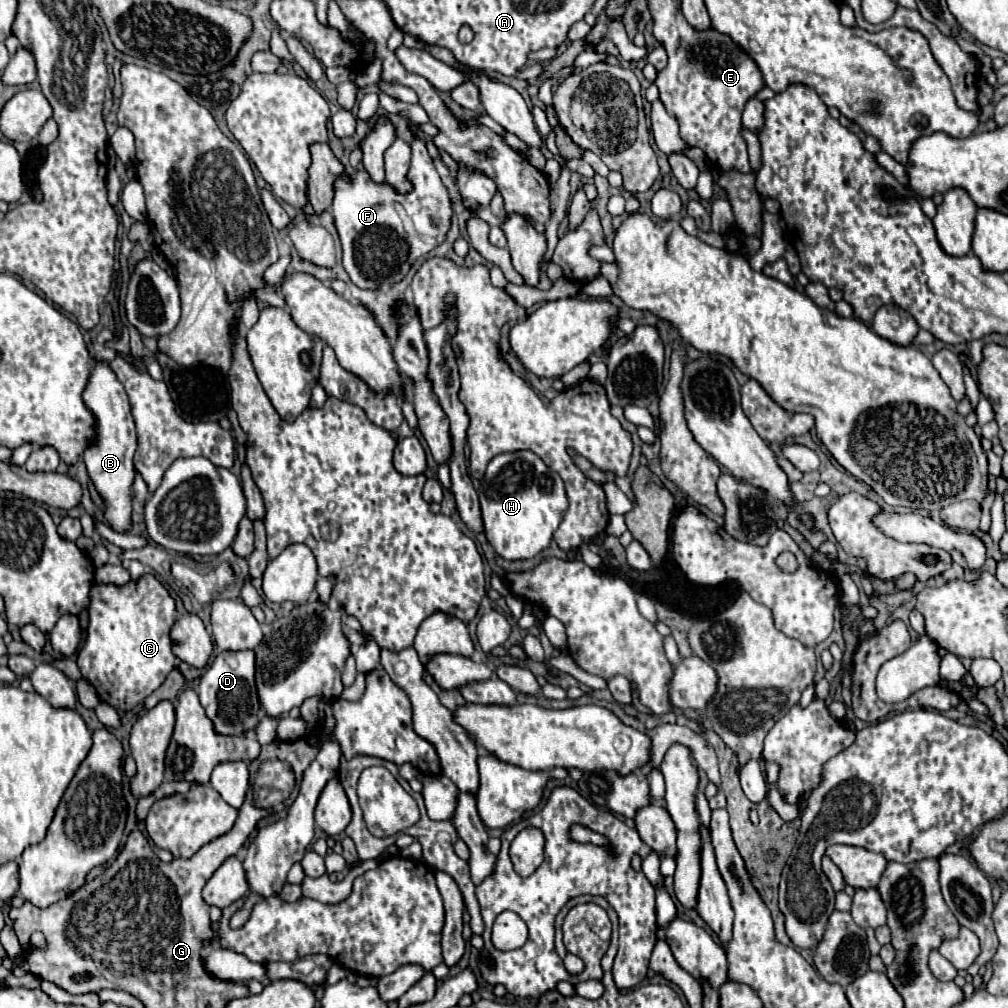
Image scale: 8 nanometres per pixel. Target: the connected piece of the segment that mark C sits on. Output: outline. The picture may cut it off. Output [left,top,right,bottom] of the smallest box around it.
[77,573,177,711]

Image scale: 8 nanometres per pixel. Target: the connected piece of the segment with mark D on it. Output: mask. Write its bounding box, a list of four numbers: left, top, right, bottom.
[199,649,259,735]

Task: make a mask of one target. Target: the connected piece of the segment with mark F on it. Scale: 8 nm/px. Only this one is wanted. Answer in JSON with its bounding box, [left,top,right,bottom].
[331,135,451,289]

